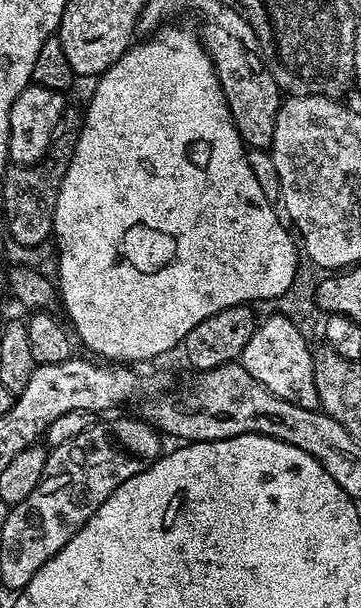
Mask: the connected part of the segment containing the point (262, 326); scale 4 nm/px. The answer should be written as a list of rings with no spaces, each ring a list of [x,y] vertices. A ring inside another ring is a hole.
[[[275,312],[272,315],[272,318],[267,318],[264,322],[262,319],[256,325],[254,336],[243,349],[241,365],[249,372],[249,376],[253,376],[253,380],[257,380],[262,386],[269,388],[269,392],[273,392],[273,396],[277,396],[281,400],[289,400],[289,404],[297,404],[297,408],[318,410],[320,404],[317,396],[317,384],[313,384],[312,347],[301,336],[301,332],[297,332],[297,328],[293,328],[293,324],[284,314]]]

